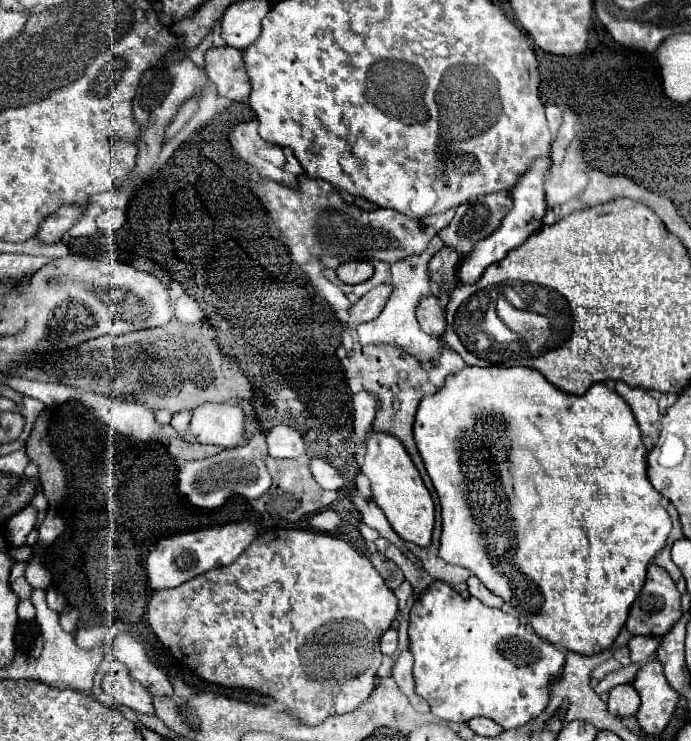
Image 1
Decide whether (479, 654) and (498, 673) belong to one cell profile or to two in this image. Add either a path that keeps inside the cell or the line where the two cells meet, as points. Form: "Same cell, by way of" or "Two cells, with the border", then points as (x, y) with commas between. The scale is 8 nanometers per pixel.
Same cell, by way of (485, 667)

